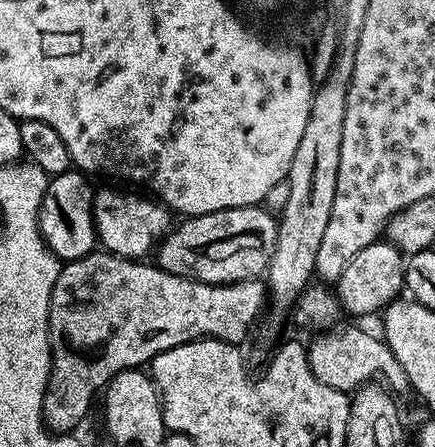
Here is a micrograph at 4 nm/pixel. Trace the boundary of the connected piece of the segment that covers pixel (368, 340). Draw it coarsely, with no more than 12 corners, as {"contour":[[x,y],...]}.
{"contour":[[342,326],[310,343],[313,376],[354,392],[378,380],[408,393],[378,333]]}

